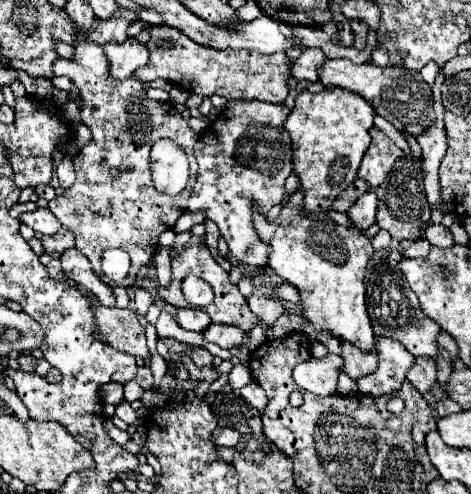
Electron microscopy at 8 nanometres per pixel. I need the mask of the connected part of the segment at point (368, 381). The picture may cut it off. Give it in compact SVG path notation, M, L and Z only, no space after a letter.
M378 339L378 367L374 373L358 379L358 391L364 395L388 395L402 387L406 373L414 365L414 357L394 339Z

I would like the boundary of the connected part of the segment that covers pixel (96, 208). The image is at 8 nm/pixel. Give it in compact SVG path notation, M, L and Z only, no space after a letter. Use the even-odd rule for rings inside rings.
M80 37L76 43L76 59L74 61L66 61L66 59L56 61L54 73L70 77L74 81L74 85L80 89L82 123L92 131L92 139L74 157L76 183L70 189L66 189L62 197L56 197L54 201L50 201L48 209L58 217L58 221L64 227L70 227L74 231L76 247L92 261L92 267L94 267L94 271L98 271L98 277L102 277L110 287L118 287L118 283L110 281L102 273L102 253L106 249L114 249L114 247L124 249L132 259L132 267L130 267L130 273L128 273L126 281L122 283L122 287L130 287L130 285L134 285L138 267L146 265L154 257L154 253L158 249L158 237L166 229L174 227L178 217L184 213L186 201L188 201L188 193L168 195L176 197L166 197L164 193L158 193L154 189L152 179L150 179L150 167L148 167L150 147L154 145L154 141L158 141L162 137L170 137L188 151L188 159L194 165L196 157L192 157L192 151L194 151L192 147L196 143L196 133L188 127L188 123L182 119L182 115L174 107L158 103L158 101L150 101L146 97L144 85L138 83L134 77L130 77L122 83L114 83L114 87L106 87L106 55L104 55L102 47L94 47L92 43L86 43L86 37ZM114 167L120 169L118 177L112 177Z

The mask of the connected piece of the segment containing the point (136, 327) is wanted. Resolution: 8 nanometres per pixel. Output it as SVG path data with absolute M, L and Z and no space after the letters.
M92 305L94 315L98 319L98 331L106 341L118 351L126 351L134 357L142 357L144 361L152 359L152 353L146 347L144 327L140 325L136 313L132 309L118 307L102 307Z

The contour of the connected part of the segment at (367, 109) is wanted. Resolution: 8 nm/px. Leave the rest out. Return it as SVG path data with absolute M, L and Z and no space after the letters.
M324 87L318 93L304 89L296 97L296 107L292 109L290 117L286 119L286 129L288 129L292 143L294 143L294 155L292 155L294 171L298 173L298 177L302 181L304 211L306 213L328 211L332 201L356 179L362 157L372 141L370 129L374 127L374 117L376 117L376 111L370 101L366 101L366 99L362 99L362 95L342 89L342 87Z

